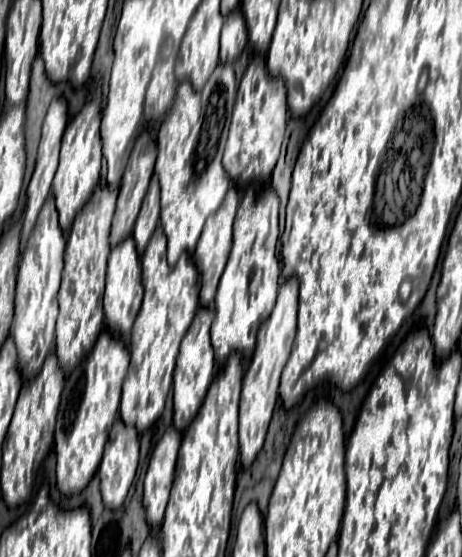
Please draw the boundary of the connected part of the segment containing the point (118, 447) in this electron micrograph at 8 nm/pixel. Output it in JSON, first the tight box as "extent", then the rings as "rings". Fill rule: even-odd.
{"extent":[98,421,140,509],"rings":[[[116,421],[104,451],[104,459],[98,469],[102,501],[108,509],[118,509],[136,477],[140,457],[138,433],[134,427]]]}

